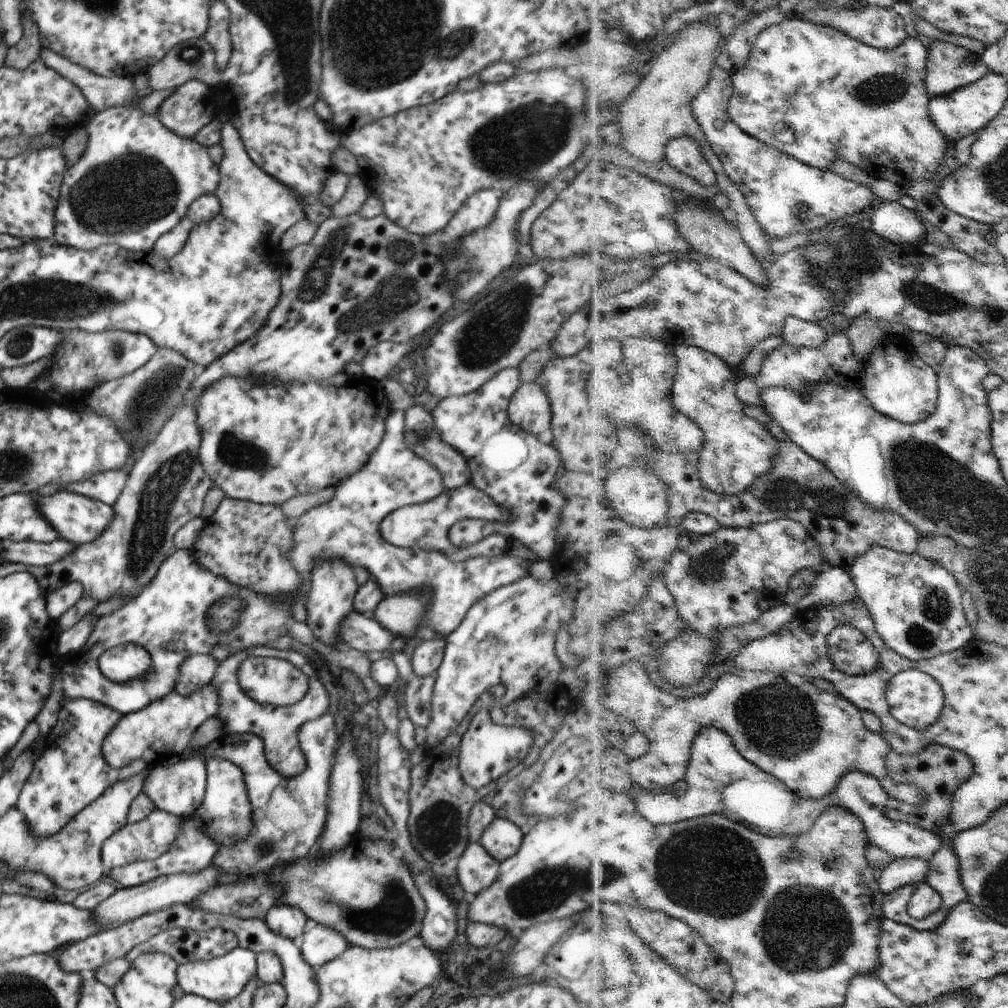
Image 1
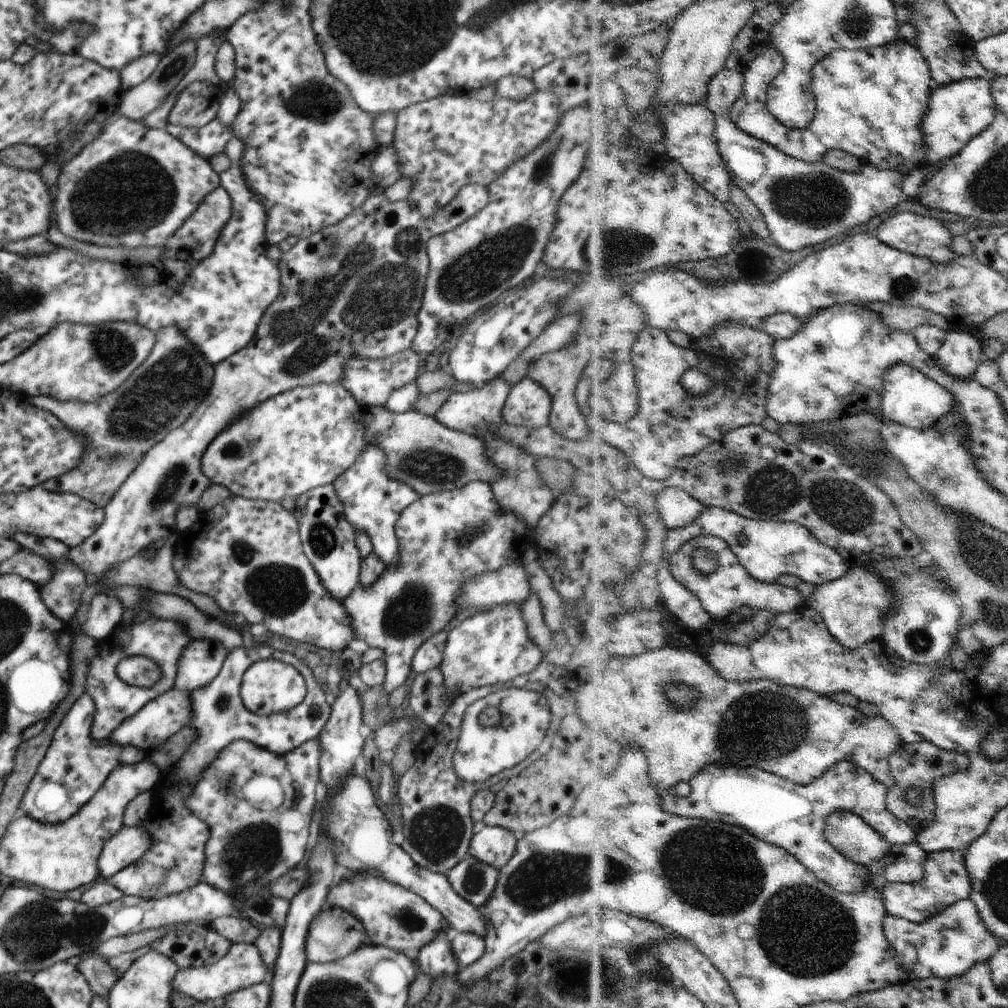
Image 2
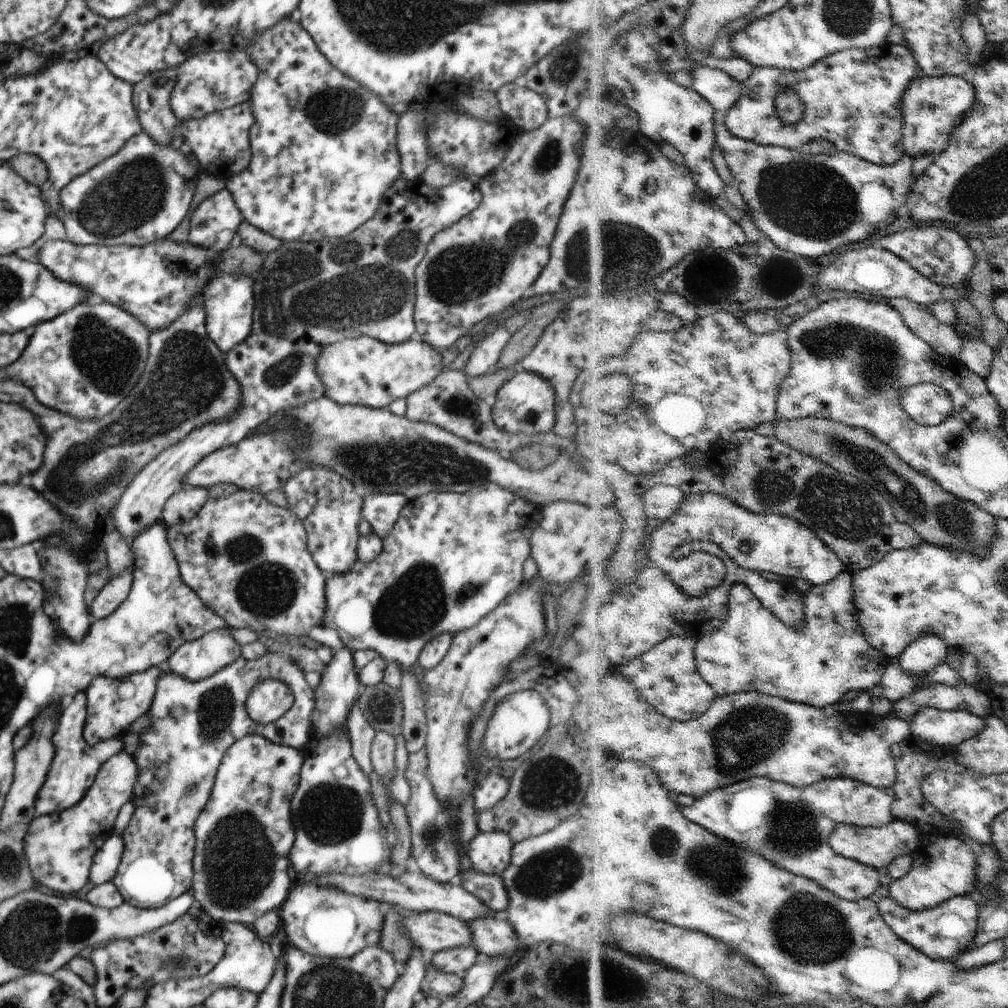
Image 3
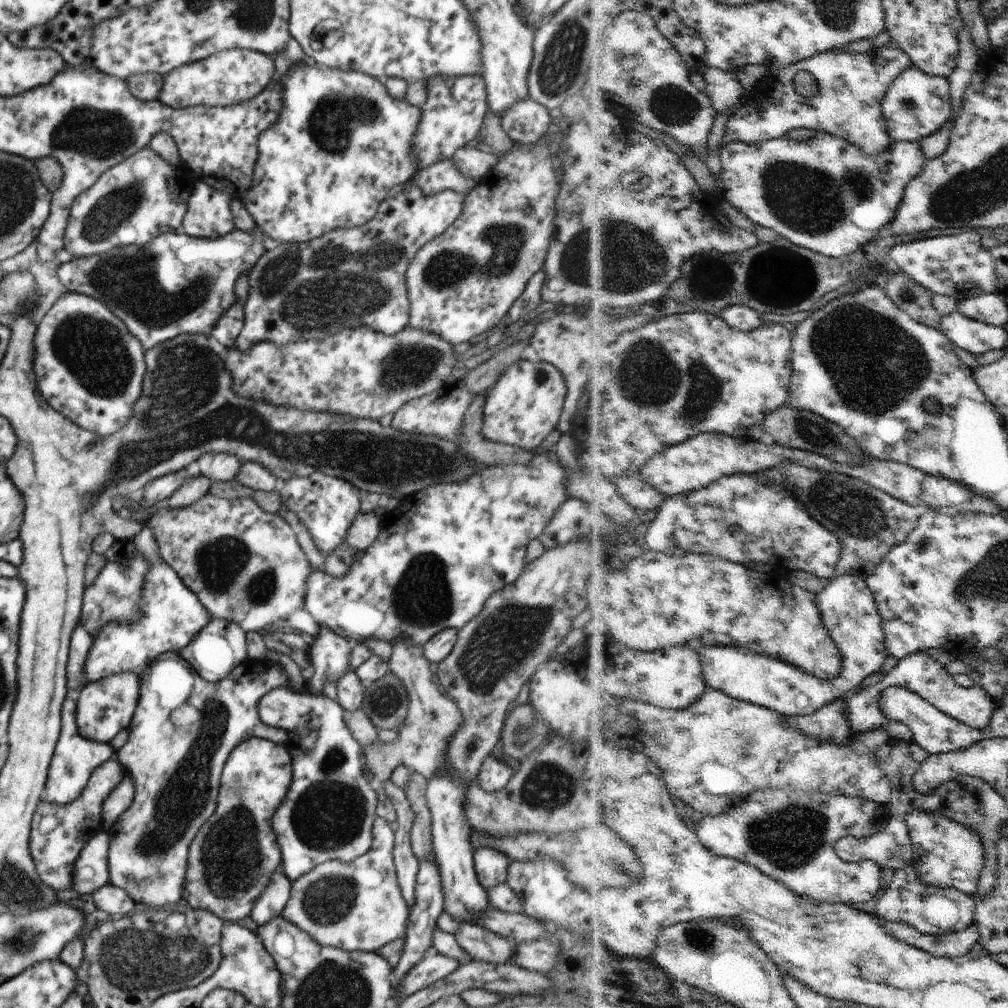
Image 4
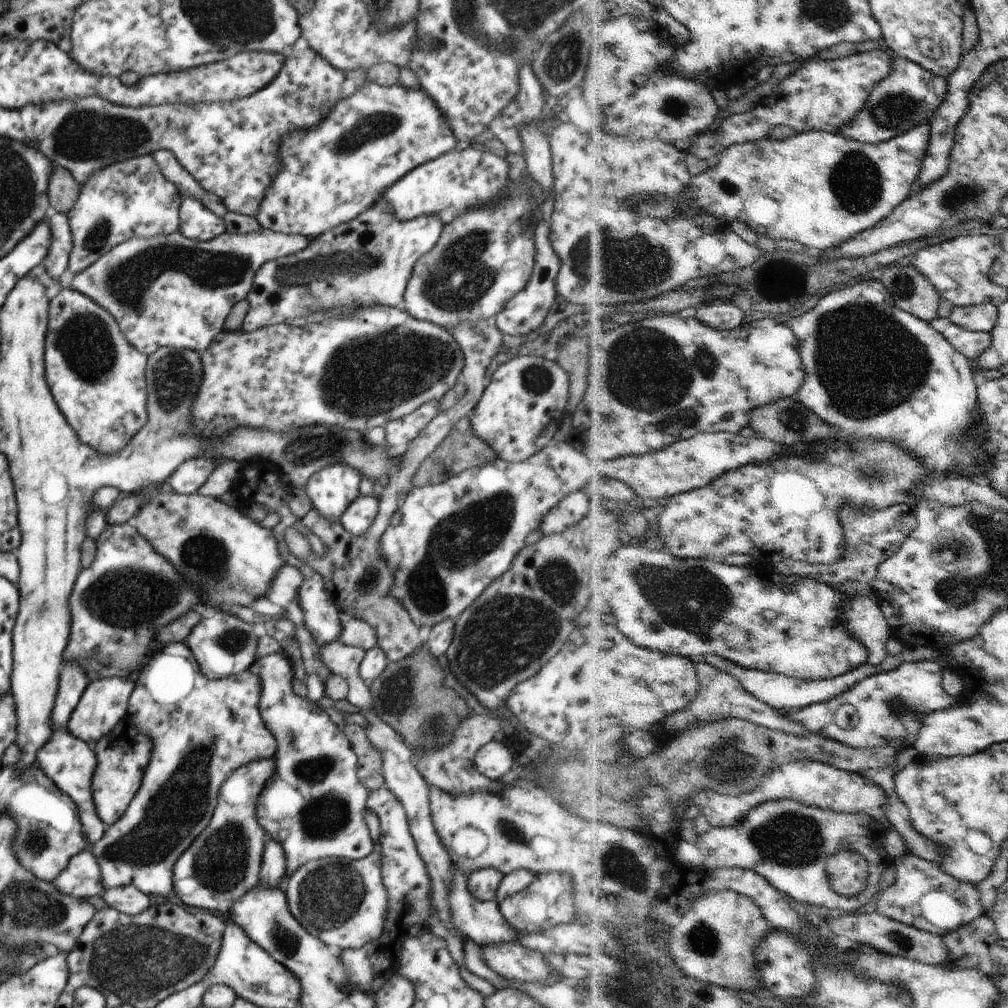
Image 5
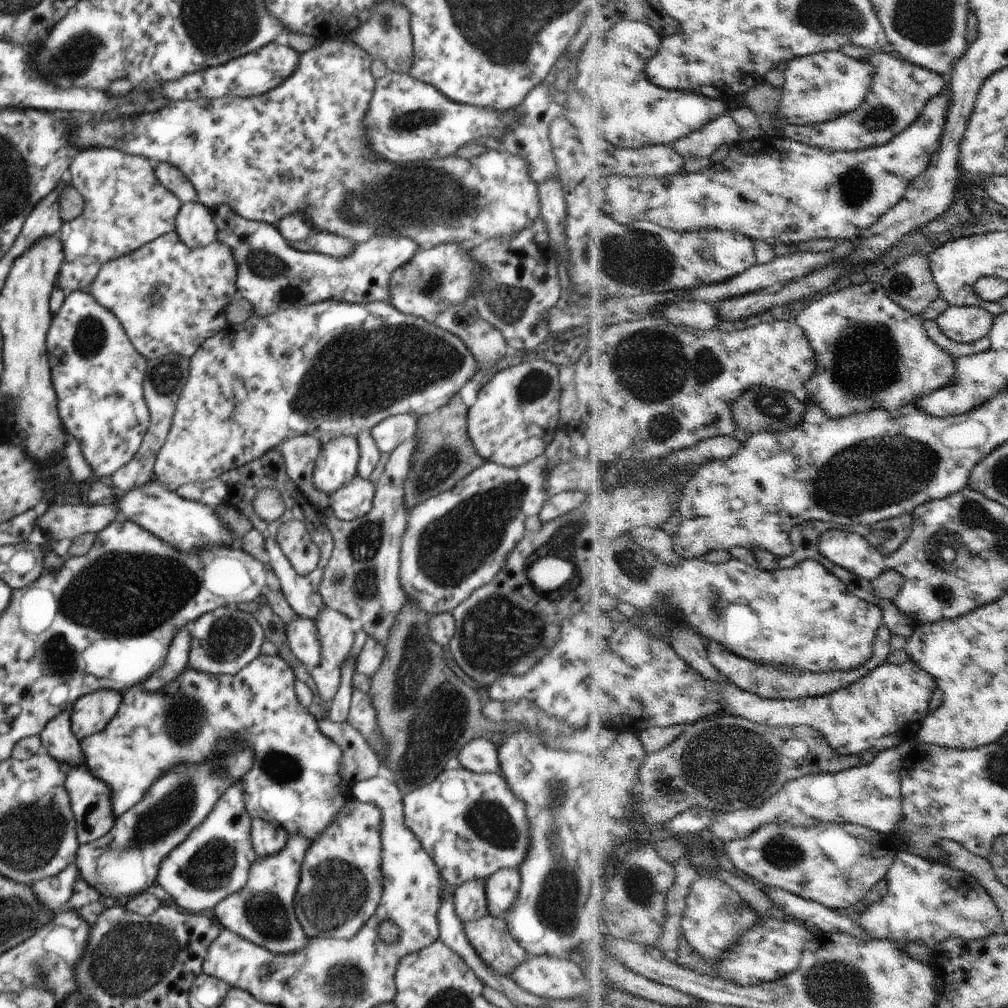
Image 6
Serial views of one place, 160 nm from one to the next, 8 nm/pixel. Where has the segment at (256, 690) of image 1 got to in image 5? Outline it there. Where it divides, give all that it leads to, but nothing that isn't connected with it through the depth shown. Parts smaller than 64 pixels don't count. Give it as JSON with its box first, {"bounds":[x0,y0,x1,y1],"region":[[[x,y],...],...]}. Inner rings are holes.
{"bounds":[248,652,373,878],"region":[[[282,652],[273,653],[258,659],[255,659],[248,668],[250,673],[258,676],[260,680],[260,691],[257,703],[258,713],[261,717],[262,723],[265,728],[273,735],[276,740],[276,751],[272,756],[272,763],[274,764],[274,773],[272,777],[269,777],[261,789],[261,792],[256,800],[255,814],[256,821],[259,826],[266,831],[271,839],[276,840],[281,848],[284,850],[285,866],[286,866],[286,878],[296,869],[302,866],[303,863],[308,863],[310,860],[322,859],[322,858],[346,858],[349,860],[360,859],[367,856],[373,849],[372,839],[369,836],[368,828],[365,826],[363,811],[366,808],[366,796],[368,790],[359,782],[356,775],[356,756],[353,749],[350,747],[348,738],[341,732],[335,724],[333,724],[324,711],[314,705],[315,702],[303,699],[297,696],[291,688],[293,680],[292,668],[290,662]]]}

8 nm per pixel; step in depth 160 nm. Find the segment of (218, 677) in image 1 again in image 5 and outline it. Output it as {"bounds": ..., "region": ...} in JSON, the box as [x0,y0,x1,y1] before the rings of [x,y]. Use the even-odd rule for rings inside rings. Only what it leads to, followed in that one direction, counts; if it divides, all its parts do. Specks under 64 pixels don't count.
{"bounds":[85,641,276,901],"region":[[[175,641],[167,643],[161,649],[155,650],[149,660],[147,660],[147,662],[139,669],[137,674],[139,675],[137,680],[133,682],[133,690],[128,698],[126,712],[127,715],[130,716],[135,730],[139,731],[142,735],[147,735],[151,739],[152,749],[150,752],[150,759],[145,767],[145,772],[143,773],[137,792],[133,795],[131,802],[126,806],[126,809],[119,817],[119,820],[106,826],[102,832],[101,838],[93,844],[87,844],[85,849],[92,853],[96,865],[99,867],[100,883],[102,884],[103,891],[131,885],[147,896],[153,894],[153,896],[162,896],[166,901],[175,901],[173,898],[171,880],[173,863],[189,844],[193,842],[193,839],[203,830],[203,828],[207,826],[216,805],[216,794],[220,784],[236,768],[246,765],[248,762],[271,759],[276,751],[276,740],[267,728],[265,728],[258,713],[257,703],[260,691],[260,680],[257,675],[250,673],[248,670],[226,676],[222,679],[209,680],[201,674],[201,671],[185,642]]]}

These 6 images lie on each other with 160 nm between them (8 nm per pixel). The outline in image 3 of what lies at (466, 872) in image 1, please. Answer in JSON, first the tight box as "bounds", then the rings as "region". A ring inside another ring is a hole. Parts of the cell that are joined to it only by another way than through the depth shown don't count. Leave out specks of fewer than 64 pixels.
{"bounds":[457,868,508,915],"region":[[[469,868],[463,877],[459,876],[457,883],[479,902],[487,905],[494,913],[500,915],[504,913],[508,904],[508,896],[500,875],[476,873]]]}

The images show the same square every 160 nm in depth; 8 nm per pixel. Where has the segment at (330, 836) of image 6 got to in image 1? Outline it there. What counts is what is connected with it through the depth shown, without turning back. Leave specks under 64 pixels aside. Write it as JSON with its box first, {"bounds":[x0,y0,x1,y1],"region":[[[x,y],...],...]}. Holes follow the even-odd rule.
{"bounds":[297,923,349,969],"region":[[[317,923],[310,924],[297,943],[301,958],[312,969],[339,956],[349,946],[340,932]]]}

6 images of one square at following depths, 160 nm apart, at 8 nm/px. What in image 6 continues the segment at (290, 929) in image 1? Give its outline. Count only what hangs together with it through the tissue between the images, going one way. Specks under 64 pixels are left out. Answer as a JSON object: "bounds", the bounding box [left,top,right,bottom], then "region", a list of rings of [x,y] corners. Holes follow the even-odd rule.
{"bounds":[156,780,257,913],"region":[[[237,780],[222,792],[208,815],[160,860],[156,874],[160,893],[188,913],[210,913],[225,896],[244,887],[249,865],[257,856],[249,840],[250,816],[243,801],[242,784]]]}

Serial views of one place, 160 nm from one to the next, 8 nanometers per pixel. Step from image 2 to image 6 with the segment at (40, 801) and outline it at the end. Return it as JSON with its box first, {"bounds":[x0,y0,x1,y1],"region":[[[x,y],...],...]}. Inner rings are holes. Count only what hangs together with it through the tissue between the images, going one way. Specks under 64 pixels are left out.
{"bounds":[61,765,114,845],"region":[[[61,765],[64,772],[64,789],[70,800],[71,812],[75,819],[75,837],[79,845],[93,842],[103,836],[114,823],[114,816],[110,807],[110,786],[95,778],[83,765],[71,767]]]}

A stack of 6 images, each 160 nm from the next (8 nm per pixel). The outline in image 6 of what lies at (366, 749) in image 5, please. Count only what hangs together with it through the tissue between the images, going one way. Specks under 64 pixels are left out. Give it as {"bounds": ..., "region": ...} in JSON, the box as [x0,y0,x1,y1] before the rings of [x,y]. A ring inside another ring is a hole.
{"bounds":[317,718,381,788],"region":[[[326,718],[317,724],[319,732],[340,748],[340,780],[348,788],[381,772],[374,750],[346,720],[334,723]]]}

